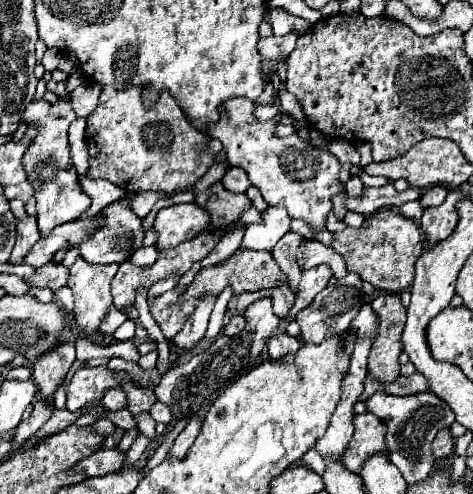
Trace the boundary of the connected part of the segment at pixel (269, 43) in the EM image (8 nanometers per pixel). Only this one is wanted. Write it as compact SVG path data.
M291 31L283 37L271 35L267 39L259 39L259 51L265 59L265 81L271 81L271 71L277 67L277 61L281 57L285 59L293 51L293 47L297 43L297 37L299 37L299 33Z

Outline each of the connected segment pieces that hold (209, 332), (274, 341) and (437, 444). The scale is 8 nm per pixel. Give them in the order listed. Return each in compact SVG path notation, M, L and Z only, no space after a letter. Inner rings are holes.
M227 286L217 297L213 311L211 312L208 327L205 333L205 339L213 342L220 334L224 327L224 317L226 313L227 304L233 296L233 290Z
M277 333L277 335L273 335L271 339L269 339L269 343L267 343L267 349L269 349L269 357L275 361L281 361L281 359L285 359L287 355L293 355L293 353L297 353L299 351L299 347L301 347L301 343L299 343L299 339L295 339L295 337L289 337L287 333Z
M443 429L437 433L437 437L433 439L433 445L431 445L431 455L435 459L445 459L453 453L453 445L455 445L455 439L449 435L449 429Z

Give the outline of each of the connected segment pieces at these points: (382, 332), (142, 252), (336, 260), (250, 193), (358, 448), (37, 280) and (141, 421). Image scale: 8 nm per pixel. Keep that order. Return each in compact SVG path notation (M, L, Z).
M397 293L377 295L371 307L379 315L381 325L369 353L369 373L381 383L387 383L399 375L401 331L405 327L407 309Z
M141 247L135 255L127 259L127 263L133 263L137 267L151 267L153 261L157 261L157 249L155 247Z
M312 240L302 242L297 249L297 263L301 269L310 269L319 264L331 265L333 269L333 275L337 279L345 277L347 275L347 265L345 265L345 259L335 253L335 249L331 247L325 247L323 243Z
M250 186L246 192L246 195L252 202L252 205L257 210L262 212L268 207L268 204L265 202L265 200L263 199L262 195L256 187Z
M373 413L357 415L355 423L355 435L349 443L349 455L345 455L345 467L349 467L353 473L359 473L367 457L383 453L389 455L387 447L387 425L377 419Z
M47 263L43 267L37 269L35 277L27 279L27 283L31 283L33 287L49 287L51 291L57 291L59 287L63 287L69 279L69 269L65 265L59 263Z
M149 413L135 415L135 423L137 423L139 431L141 431L143 435L147 435L151 441L157 439L157 433L155 433L155 421L153 421L153 417L151 417Z

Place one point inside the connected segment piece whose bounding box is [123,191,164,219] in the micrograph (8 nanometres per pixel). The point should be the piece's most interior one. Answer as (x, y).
(141, 203)

